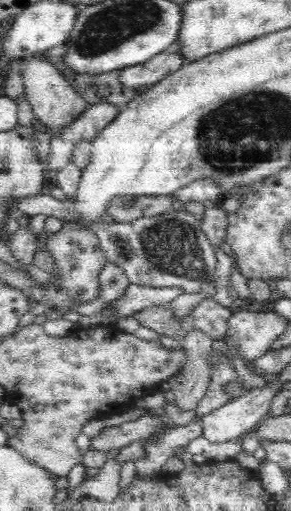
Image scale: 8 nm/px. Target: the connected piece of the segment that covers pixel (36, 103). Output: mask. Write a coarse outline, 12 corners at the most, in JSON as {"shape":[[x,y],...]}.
{"shape":[[45,52],[21,61],[25,97],[51,135],[89,110]]}

